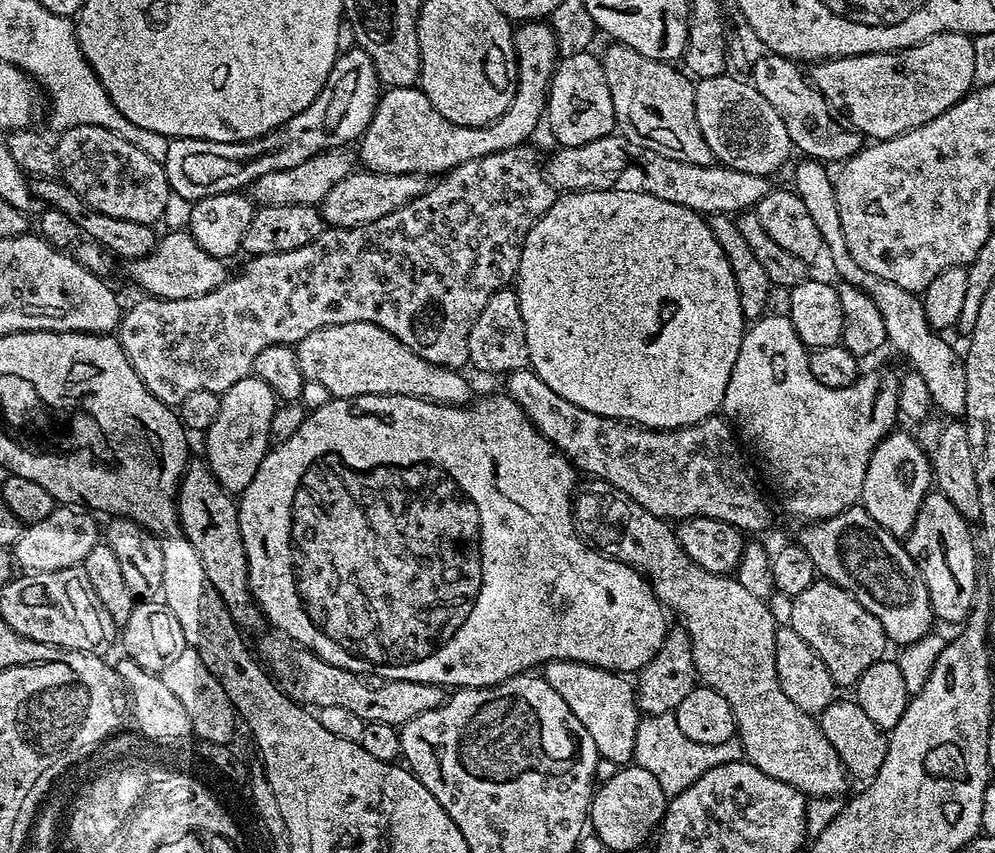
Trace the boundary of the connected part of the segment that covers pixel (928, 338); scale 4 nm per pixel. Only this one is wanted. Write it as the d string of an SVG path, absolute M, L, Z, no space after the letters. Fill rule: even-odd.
M811 158L801 159L801 164L796 168L796 185L794 191L797 196L802 198L802 202L806 205L806 210L810 210L810 218L814 218L814 226L818 226L818 234L822 234L824 239L824 247L826 256L832 259L832 268L841 277L843 283L855 284L865 292L874 302L874 306L878 306L878 310L882 314L882 322L886 326L886 334L888 335L887 343L893 344L906 359L909 360L911 367L919 372L931 396L931 403L941 408L948 415L948 418L963 417L964 407L966 406L966 370L964 369L964 361L961 353L956 353L946 341L943 335L937 334L928 325L928 316L924 312L924 301L919 295L913 292L902 290L900 286L894 286L890 282L886 282L882 278L878 278L874 274L870 274L866 270L862 270L862 266L858 266L858 262L854 262L854 258L850 254L850 250L846 246L846 238L842 234L842 218L838 214L838 202L836 201L836 185L833 177L828 177L828 172L823 163Z

